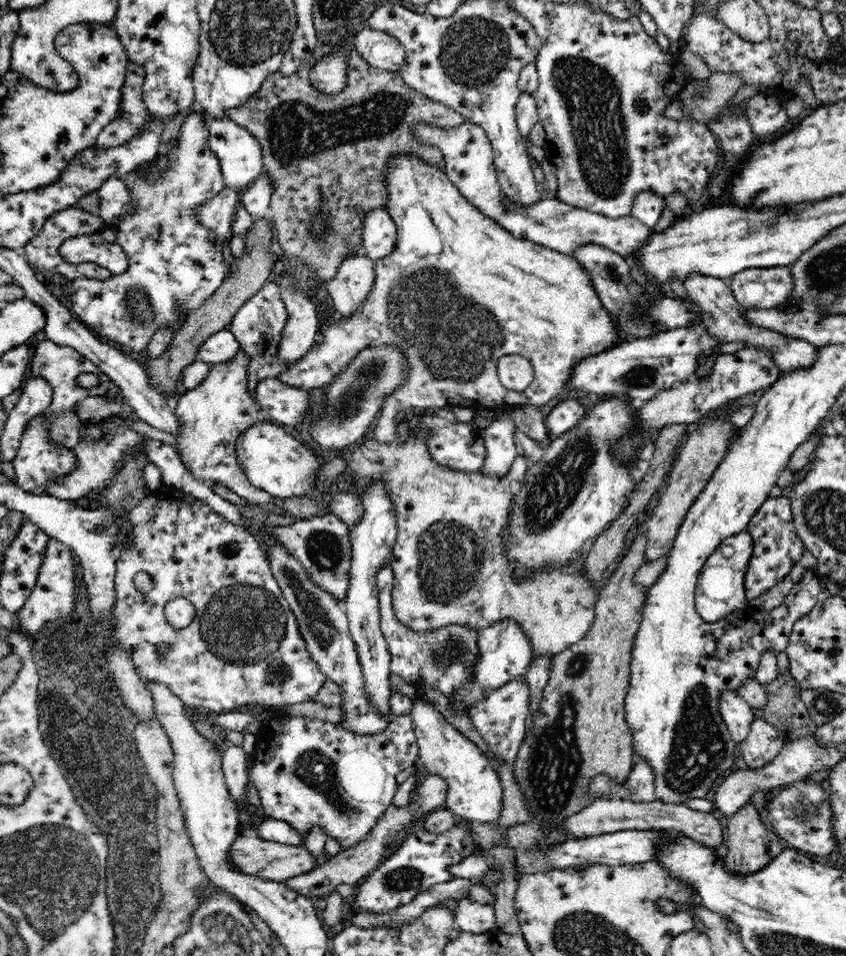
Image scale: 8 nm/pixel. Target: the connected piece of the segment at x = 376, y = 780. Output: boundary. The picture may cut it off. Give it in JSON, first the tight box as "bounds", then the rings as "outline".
{"bounds":[249,713,418,850],"outline":[[[272,713],[271,717],[261,723],[256,736],[249,778],[258,790],[266,818],[287,822],[304,840],[310,828],[317,826],[329,838],[336,838],[341,850],[346,850],[362,842],[382,814],[397,800],[400,793],[396,776],[414,765],[418,756],[418,739],[410,715],[392,717],[384,732],[354,734],[336,723],[310,716],[287,718],[282,713]]]}

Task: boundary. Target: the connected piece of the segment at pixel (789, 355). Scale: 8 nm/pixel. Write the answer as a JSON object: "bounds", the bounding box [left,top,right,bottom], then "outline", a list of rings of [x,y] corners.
{"bounds":[683,274,818,374],"outline":[[[690,274],[688,278],[684,278],[683,283],[687,295],[701,314],[701,321],[698,322],[698,325],[701,328],[705,328],[705,331],[717,338],[719,342],[726,344],[728,342],[744,342],[746,347],[753,346],[769,352],[781,374],[792,372],[792,370],[800,370],[804,366],[810,366],[812,362],[816,362],[818,353],[816,353],[816,346],[811,342],[787,337],[778,331],[760,327],[750,323],[750,321],[746,321],[744,313],[740,311],[741,304],[735,299],[731,289],[728,288],[726,280],[706,274]]]}

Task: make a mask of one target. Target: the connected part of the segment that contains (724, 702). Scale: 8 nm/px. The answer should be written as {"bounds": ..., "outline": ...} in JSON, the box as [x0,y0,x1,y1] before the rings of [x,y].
{"bounds":[718,690,754,743],"outline":[[[734,690],[720,693],[718,706],[730,737],[735,743],[741,743],[750,732],[754,720],[753,708]]]}

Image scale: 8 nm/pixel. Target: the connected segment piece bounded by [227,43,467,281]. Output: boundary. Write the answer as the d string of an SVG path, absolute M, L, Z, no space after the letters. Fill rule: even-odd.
M319 43L318 50L313 58L308 60L308 63L300 67L300 70L296 70L292 76L284 76L280 74L279 71L268 74L263 80L261 87L246 101L243 102L240 106L234 107L233 109L227 110L227 118L233 120L238 126L243 126L256 140L260 143L260 148L262 149L263 156L263 172L267 172L267 175L271 178L272 185L274 185L274 192L272 192L271 203L269 206L269 214L272 215L272 218L275 222L276 230L278 231L278 240L279 244L284 250L285 254L288 254L292 257L295 257L297 260L303 260L303 262L312 265L312 269L316 269L317 278L319 280L328 281L339 269L340 263L348 255L362 255L363 244L362 244L362 233L363 233L363 218L365 214L368 214L368 211L371 209L385 208L388 202L388 183L385 174L387 173L387 162L391 161L392 157L402 153L410 153L422 161L432 165L434 168L442 169L445 168L445 160L443 159L442 151L437 146L434 145L424 145L418 143L416 138L412 133L410 133L410 128L418 122L425 122L430 126L435 126L436 128L454 128L459 124L462 124L467 118L456 110L440 103L433 101L432 99L425 97L424 94L416 92L413 88L410 88L406 82L400 77L400 73L390 72L384 69L379 69L373 66L370 66L362 56L358 55L358 52L354 49L350 52L347 62L347 79L346 86L343 88L343 91L338 91L333 95L326 95L316 91L314 87L310 86L309 81L309 71L312 66L316 66L316 63L320 62L321 59L328 57L333 52L332 45L326 45ZM314 212L321 212L325 216L325 223L327 224L327 235L321 238L321 241L314 239L312 237L312 231L310 231L310 224L312 224L312 216Z

